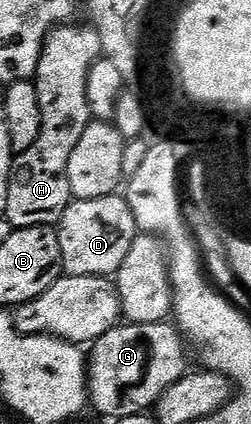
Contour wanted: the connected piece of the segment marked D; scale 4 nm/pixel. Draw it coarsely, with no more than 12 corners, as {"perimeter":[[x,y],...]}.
{"perimeter":[[127,197],[60,217],[64,274],[116,275],[138,227]]}

